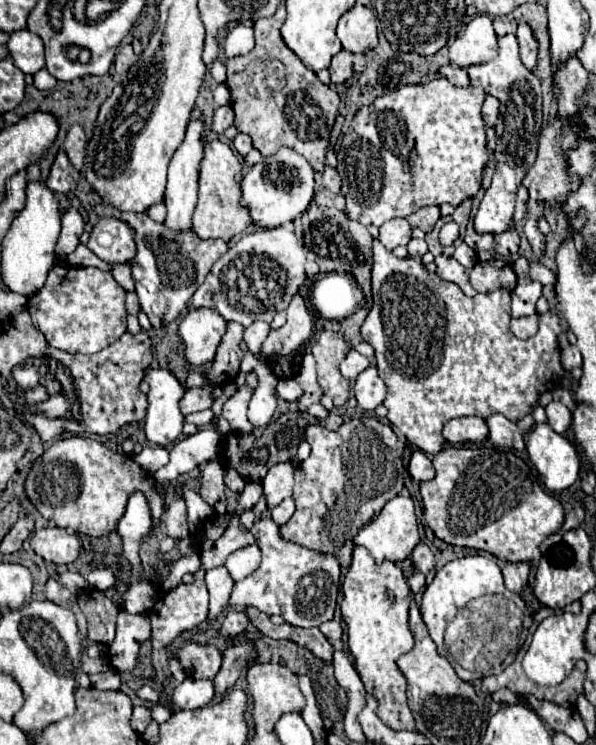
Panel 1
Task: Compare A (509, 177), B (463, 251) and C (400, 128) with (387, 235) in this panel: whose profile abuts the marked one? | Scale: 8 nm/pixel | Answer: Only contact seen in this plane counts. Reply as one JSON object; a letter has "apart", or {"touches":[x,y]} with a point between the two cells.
{"A":"apart","B":"apart","C":{"touches":[391,219]}}

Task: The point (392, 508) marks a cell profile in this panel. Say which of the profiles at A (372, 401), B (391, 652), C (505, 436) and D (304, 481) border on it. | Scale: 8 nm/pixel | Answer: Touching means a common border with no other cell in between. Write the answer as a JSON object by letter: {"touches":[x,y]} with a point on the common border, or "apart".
{"A":"apart","B":{"touches":[372,557]},"C":"apart","D":{"touches":[388,501]}}

